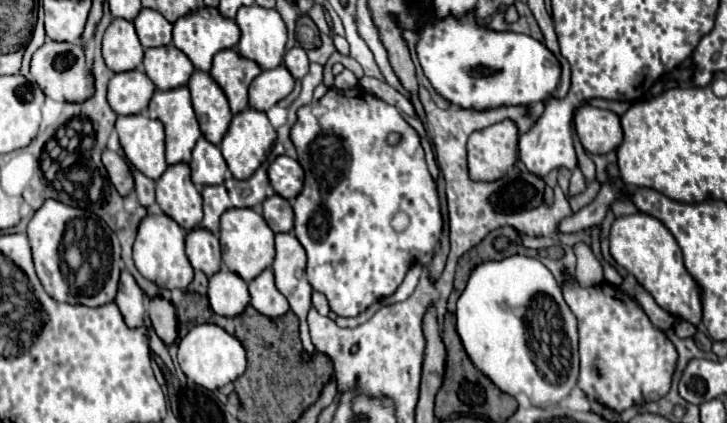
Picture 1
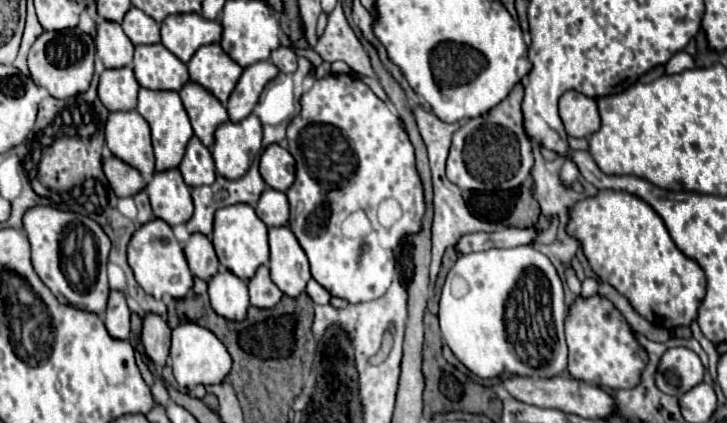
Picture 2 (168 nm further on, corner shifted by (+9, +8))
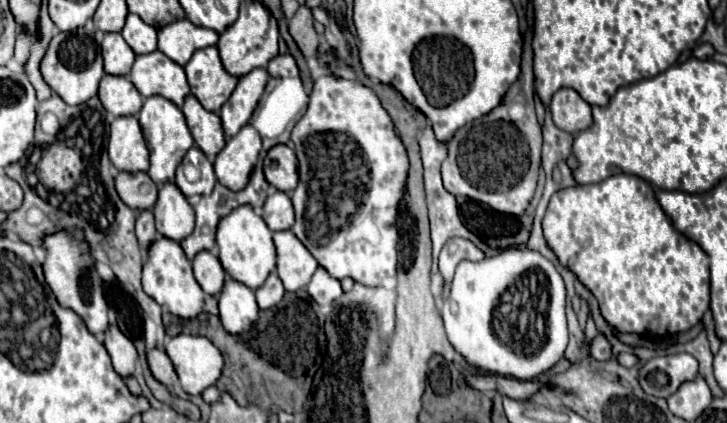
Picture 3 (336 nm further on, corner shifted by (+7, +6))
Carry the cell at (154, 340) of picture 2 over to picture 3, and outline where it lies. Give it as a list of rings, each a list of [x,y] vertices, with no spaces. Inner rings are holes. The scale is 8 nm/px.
[[[156,348],[156,350],[148,352],[148,364],[150,364],[150,370],[152,370],[154,378],[158,382],[162,382],[164,386],[172,386],[172,384],[178,382],[178,376],[176,376],[176,372],[172,368],[172,362],[168,360],[164,350]]]

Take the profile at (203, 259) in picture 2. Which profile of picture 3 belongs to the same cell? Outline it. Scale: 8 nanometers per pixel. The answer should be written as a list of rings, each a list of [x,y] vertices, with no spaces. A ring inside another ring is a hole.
[[[200,252],[192,260],[192,266],[200,288],[210,296],[218,296],[224,286],[224,270],[220,260],[212,252]]]

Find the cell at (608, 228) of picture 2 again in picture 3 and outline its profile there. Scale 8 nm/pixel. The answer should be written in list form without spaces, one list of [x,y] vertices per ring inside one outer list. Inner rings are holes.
[[[614,174],[614,176],[608,176],[606,180],[602,182],[596,182],[596,184],[580,184],[580,186],[572,186],[572,188],[562,188],[558,192],[554,192],[554,196],[550,198],[550,204],[548,204],[548,210],[546,210],[546,216],[542,220],[542,232],[544,232],[544,240],[548,244],[548,248],[556,254],[558,262],[568,268],[570,272],[576,274],[576,278],[594,294],[594,298],[598,300],[598,306],[600,306],[600,312],[602,316],[618,330],[618,332],[628,332],[628,334],[648,334],[648,336],[670,336],[670,334],[678,334],[678,332],[686,332],[690,330],[692,326],[696,326],[700,322],[700,318],[704,316],[704,312],[708,310],[708,304],[710,304],[710,270],[708,270],[708,264],[710,264],[710,258],[708,254],[696,244],[692,242],[690,238],[686,238],[684,234],[680,234],[670,218],[664,214],[658,198],[656,198],[656,192],[654,192],[654,186],[638,176],[632,176],[632,174]]]

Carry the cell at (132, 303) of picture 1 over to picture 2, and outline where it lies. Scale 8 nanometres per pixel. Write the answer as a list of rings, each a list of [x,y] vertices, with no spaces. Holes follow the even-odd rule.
[[[112,290],[108,298],[108,308],[104,312],[104,324],[114,338],[128,338],[130,332],[130,308],[126,296],[120,290]]]

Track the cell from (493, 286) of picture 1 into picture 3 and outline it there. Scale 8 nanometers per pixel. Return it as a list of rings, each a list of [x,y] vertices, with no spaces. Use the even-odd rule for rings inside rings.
[[[506,248],[500,254],[484,258],[480,262],[460,262],[452,280],[450,296],[448,300],[444,300],[440,312],[450,344],[472,366],[492,374],[512,376],[518,380],[534,380],[538,374],[550,370],[564,356],[568,344],[564,308],[566,288],[554,264],[534,250]]]

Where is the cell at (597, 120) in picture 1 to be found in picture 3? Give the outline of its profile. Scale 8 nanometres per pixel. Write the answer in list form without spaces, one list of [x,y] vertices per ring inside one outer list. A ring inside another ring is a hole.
[[[560,88],[552,96],[548,108],[550,108],[554,124],[568,134],[580,132],[588,128],[588,124],[592,124],[590,104],[582,100],[580,94],[572,88]]]

